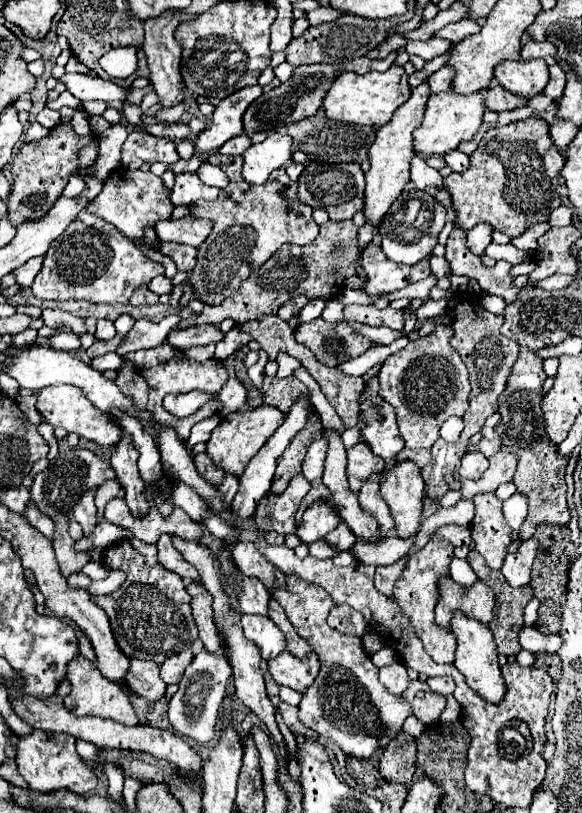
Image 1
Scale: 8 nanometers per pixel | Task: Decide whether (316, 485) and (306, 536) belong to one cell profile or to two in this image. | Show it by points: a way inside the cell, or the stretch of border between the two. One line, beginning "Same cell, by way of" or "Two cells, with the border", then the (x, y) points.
Two cells, with the border (298, 525), (300, 524), (300, 519), (302, 519), (302, 515), (305, 513), (305, 510), (311, 504), (313, 504), (314, 501), (329, 500)

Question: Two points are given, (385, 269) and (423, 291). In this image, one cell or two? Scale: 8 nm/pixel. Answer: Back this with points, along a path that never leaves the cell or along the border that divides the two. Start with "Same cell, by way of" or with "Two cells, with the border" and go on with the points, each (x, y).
Two cells, with the border (383, 293), (402, 290), (432, 275)

